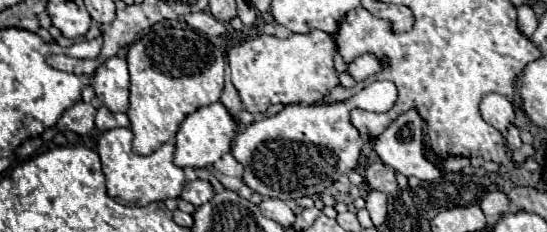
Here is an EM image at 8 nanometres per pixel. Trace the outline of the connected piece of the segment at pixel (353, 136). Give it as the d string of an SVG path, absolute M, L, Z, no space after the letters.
M375 81L347 101L333 101L333 103L321 101L321 103L313 103L313 105L285 105L281 113L251 123L235 137L235 145L231 149L233 157L245 167L243 181L253 191L267 195L267 197L283 199L283 201L295 201L303 195L309 195L309 197L313 197L315 193L319 195L323 189L333 185L333 181L337 181L343 173L355 169L357 159L361 155L363 139L361 139L359 131L351 125L349 113L357 107L391 109L395 99L397 99L397 87L391 81Z

